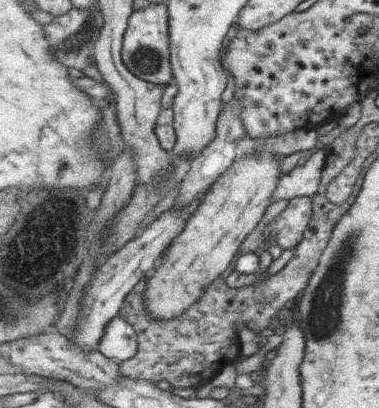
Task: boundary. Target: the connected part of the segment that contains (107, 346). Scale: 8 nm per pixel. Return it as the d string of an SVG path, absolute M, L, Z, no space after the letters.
M116 316L108 324L100 340L98 351L118 362L133 358L138 351L138 334L136 328L123 316Z

